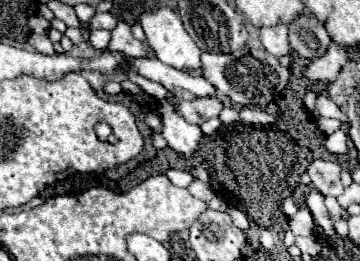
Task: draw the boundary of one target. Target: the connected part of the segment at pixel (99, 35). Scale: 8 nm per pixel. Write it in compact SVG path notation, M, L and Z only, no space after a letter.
M88 25L88 35L90 35L92 47L96 47L96 49L106 49L110 39L112 39L112 31L108 31L108 29L92 29L90 25Z

